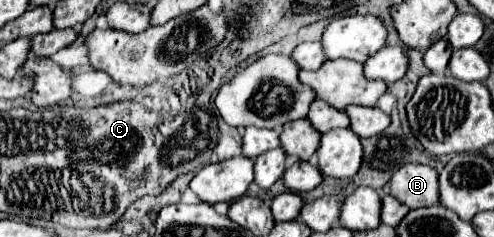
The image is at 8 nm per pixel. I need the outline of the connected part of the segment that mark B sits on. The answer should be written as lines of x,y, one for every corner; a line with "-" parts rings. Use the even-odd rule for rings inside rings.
405,165
383,187
385,195
393,195
409,209
439,203
439,173
429,165

